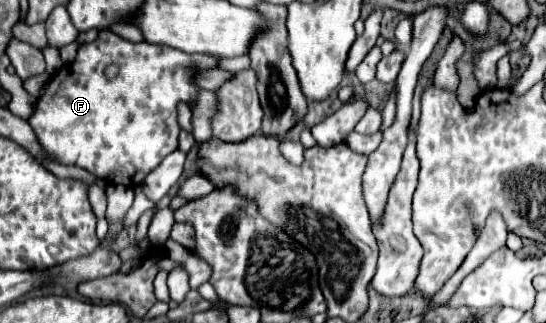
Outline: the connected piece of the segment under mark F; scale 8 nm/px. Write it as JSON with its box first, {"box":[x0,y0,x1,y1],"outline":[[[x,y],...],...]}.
{"box":[29,30,219,186],"outline":[[[101,30],[97,40],[83,44],[75,62],[63,66],[49,82],[45,94],[37,100],[35,114],[29,118],[43,150],[57,162],[81,166],[95,176],[123,186],[139,186],[143,178],[155,170],[163,158],[177,150],[177,138],[181,126],[177,122],[177,104],[185,102],[193,106],[197,102],[199,86],[195,86],[195,74],[199,70],[211,70],[219,66],[217,56],[209,54],[183,54],[169,46],[155,46],[147,42],[129,42],[109,30]]]}

